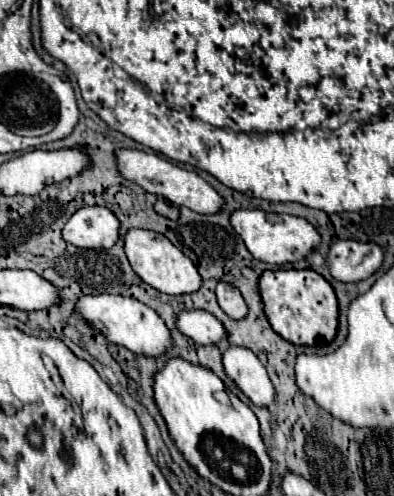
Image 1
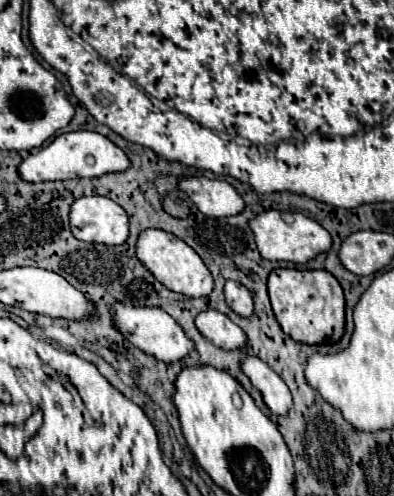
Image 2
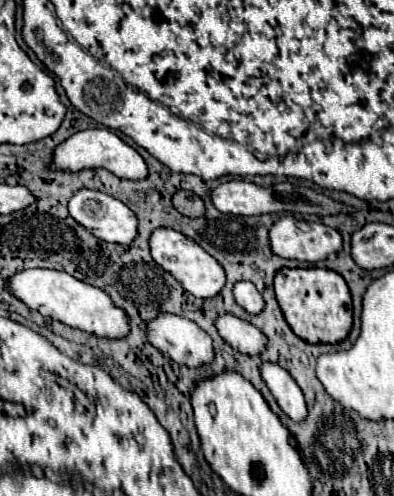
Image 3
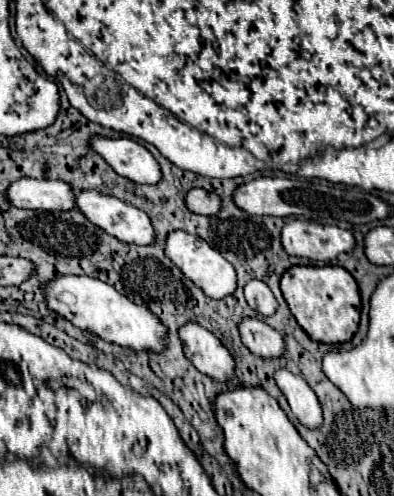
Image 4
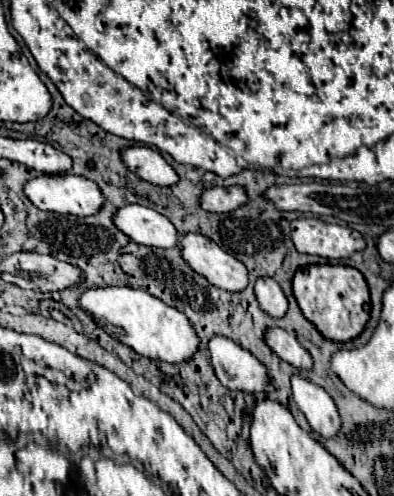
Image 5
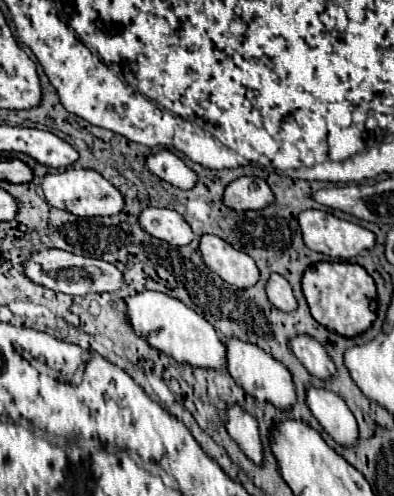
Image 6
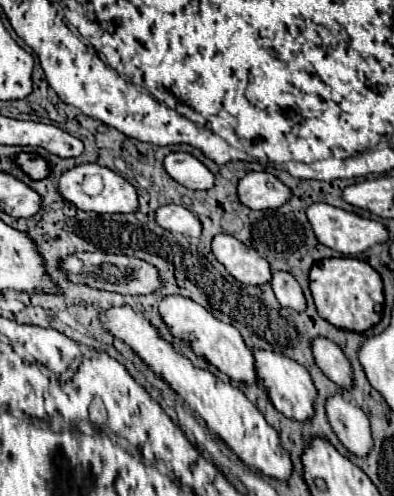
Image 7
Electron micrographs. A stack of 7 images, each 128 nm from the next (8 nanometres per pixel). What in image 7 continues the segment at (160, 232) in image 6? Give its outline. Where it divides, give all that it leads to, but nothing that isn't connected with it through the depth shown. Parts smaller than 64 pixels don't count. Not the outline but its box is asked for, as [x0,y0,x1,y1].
[156,204,202,238]

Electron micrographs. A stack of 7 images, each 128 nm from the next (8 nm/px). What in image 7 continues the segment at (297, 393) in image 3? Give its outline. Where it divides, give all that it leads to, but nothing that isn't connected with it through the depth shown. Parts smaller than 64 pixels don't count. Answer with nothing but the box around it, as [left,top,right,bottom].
[326,394,370,456]

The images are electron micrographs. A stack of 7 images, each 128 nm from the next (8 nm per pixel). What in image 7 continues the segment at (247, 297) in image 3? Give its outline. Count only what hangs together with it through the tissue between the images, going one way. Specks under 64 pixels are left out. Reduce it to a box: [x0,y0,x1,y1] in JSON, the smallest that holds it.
[270,272,306,312]

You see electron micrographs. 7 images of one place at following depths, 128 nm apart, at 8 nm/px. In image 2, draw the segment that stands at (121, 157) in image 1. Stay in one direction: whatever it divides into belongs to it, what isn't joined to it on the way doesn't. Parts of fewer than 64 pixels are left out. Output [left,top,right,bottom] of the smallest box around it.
[178,176,244,218]

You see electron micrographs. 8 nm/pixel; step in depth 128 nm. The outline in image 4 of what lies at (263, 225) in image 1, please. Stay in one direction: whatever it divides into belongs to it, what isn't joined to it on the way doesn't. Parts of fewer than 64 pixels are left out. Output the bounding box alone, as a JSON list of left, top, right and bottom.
[280,220,354,260]

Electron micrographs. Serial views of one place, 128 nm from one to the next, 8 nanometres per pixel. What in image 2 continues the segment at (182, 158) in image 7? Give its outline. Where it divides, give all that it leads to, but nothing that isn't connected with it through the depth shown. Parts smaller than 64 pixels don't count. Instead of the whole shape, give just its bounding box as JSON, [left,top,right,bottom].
[18,130,130,184]

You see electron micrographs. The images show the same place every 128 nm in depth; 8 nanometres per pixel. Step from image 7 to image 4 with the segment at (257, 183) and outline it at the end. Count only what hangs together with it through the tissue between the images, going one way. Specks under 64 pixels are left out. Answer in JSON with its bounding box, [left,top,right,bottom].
[186,188,220,216]

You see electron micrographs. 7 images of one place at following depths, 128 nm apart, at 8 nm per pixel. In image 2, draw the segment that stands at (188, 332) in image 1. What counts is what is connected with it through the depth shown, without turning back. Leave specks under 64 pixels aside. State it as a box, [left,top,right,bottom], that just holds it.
[196,310,246,350]

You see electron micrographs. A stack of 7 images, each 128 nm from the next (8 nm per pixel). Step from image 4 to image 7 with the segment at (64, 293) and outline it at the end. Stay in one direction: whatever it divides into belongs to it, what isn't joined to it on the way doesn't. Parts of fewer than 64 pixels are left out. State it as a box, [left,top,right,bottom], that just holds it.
[158,296,256,384]

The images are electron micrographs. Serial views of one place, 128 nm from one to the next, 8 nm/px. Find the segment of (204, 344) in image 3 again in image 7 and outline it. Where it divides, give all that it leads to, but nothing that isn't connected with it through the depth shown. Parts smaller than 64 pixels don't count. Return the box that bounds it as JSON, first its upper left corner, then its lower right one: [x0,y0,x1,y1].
[252,350,316,422]

